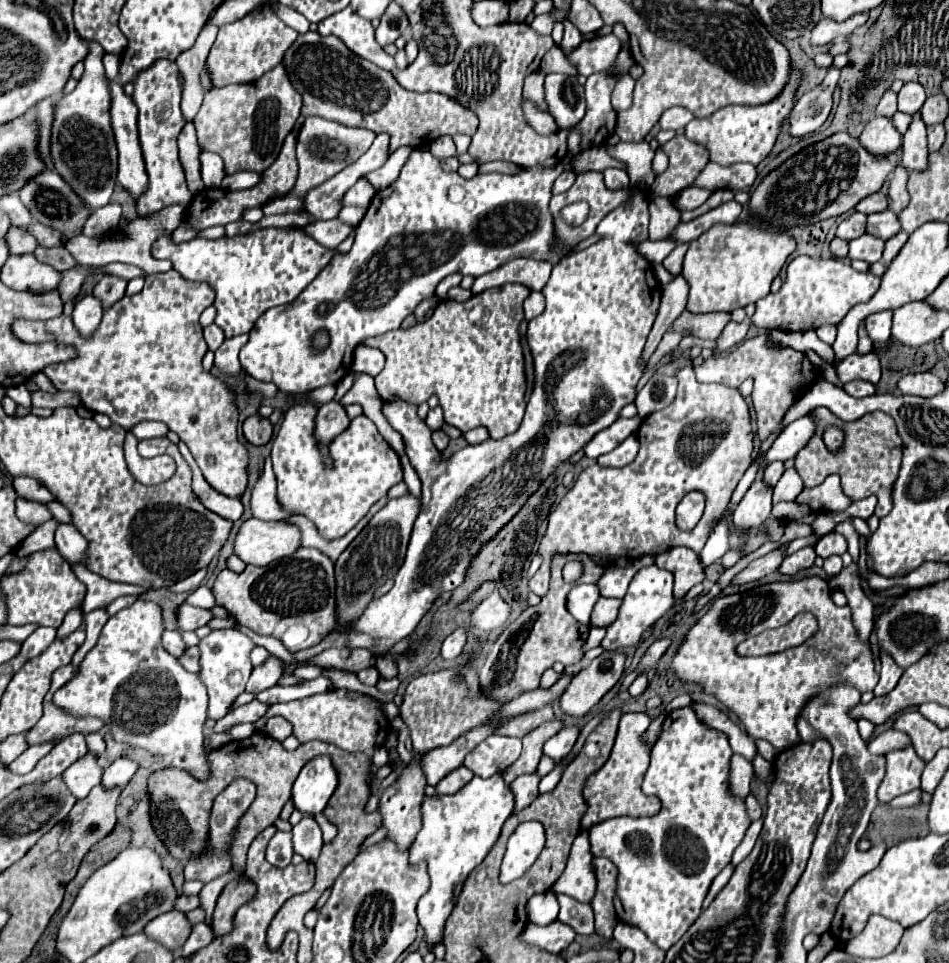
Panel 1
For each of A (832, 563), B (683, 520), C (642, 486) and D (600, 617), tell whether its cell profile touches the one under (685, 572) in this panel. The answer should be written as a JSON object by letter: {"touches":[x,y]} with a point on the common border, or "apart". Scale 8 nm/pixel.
{"A":"apart","B":"apart","C":{"touches":[676,547]},"D":"apart"}

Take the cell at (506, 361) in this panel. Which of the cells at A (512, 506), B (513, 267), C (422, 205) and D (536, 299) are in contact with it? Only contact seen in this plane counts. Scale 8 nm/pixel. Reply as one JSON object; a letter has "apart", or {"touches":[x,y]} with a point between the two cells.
{"A":{"touches":[516,429]},"B":{"touches":[503,285]},"C":{"touches":[380,334]},"D":{"touches":[523,303]}}

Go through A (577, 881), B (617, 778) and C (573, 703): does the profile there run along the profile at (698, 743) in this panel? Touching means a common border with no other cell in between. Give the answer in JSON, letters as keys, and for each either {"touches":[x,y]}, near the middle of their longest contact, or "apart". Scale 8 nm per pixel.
{"A":{"touches":[589,844]},"B":{"touches":[644,792]},"C":"apart"}

